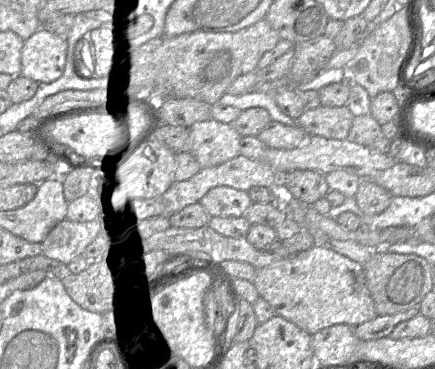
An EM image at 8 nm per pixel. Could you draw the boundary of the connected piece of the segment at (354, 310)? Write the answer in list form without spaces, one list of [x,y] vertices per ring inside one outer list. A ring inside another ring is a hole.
[[[313,245],[306,251],[257,269],[253,284],[276,315],[310,335],[336,324],[356,327],[378,316],[366,286],[363,265],[328,246]]]

